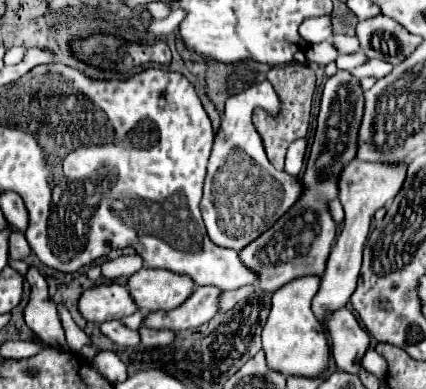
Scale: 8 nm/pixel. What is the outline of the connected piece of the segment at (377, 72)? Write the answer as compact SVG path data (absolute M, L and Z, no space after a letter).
M370 59L366 65L362 65L362 67L356 67L352 73L356 75L356 77L376 77L376 79L380 79L380 77L386 77L388 73L392 71L392 65L390 63L386 63L386 61L378 61L378 59Z

